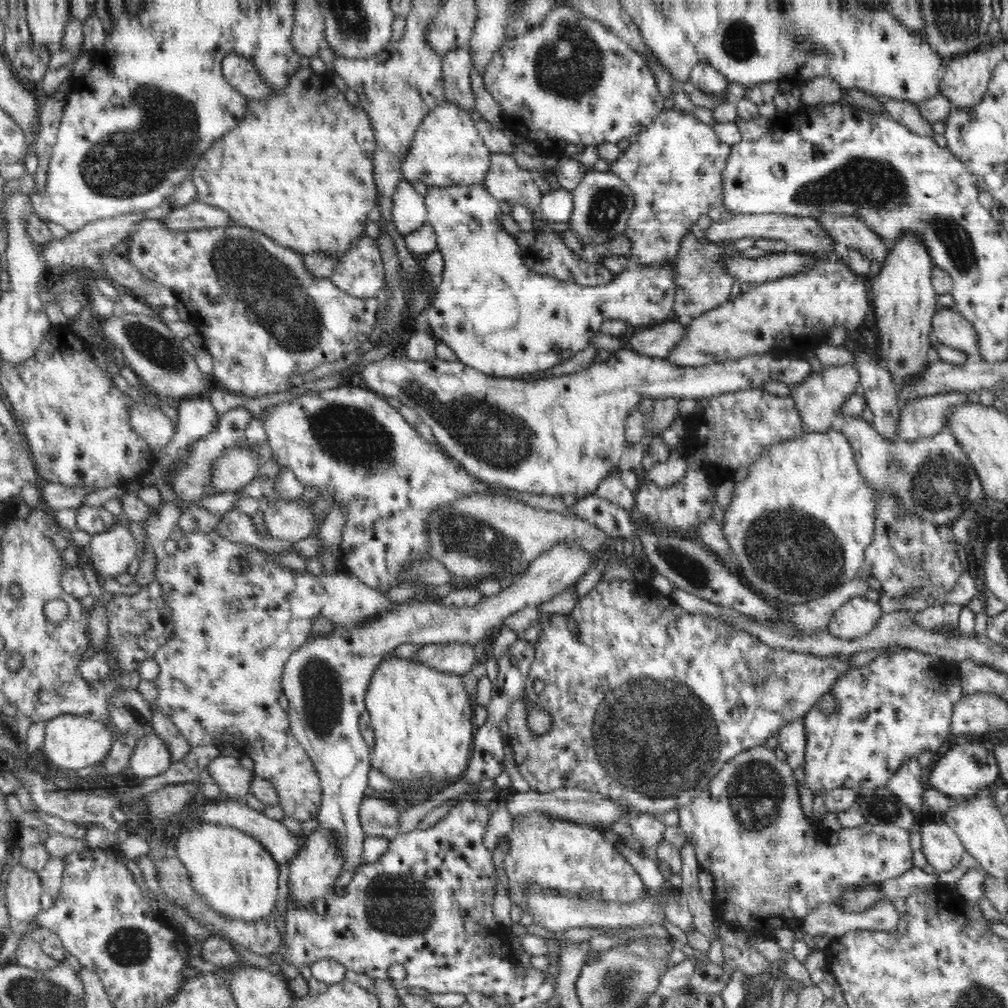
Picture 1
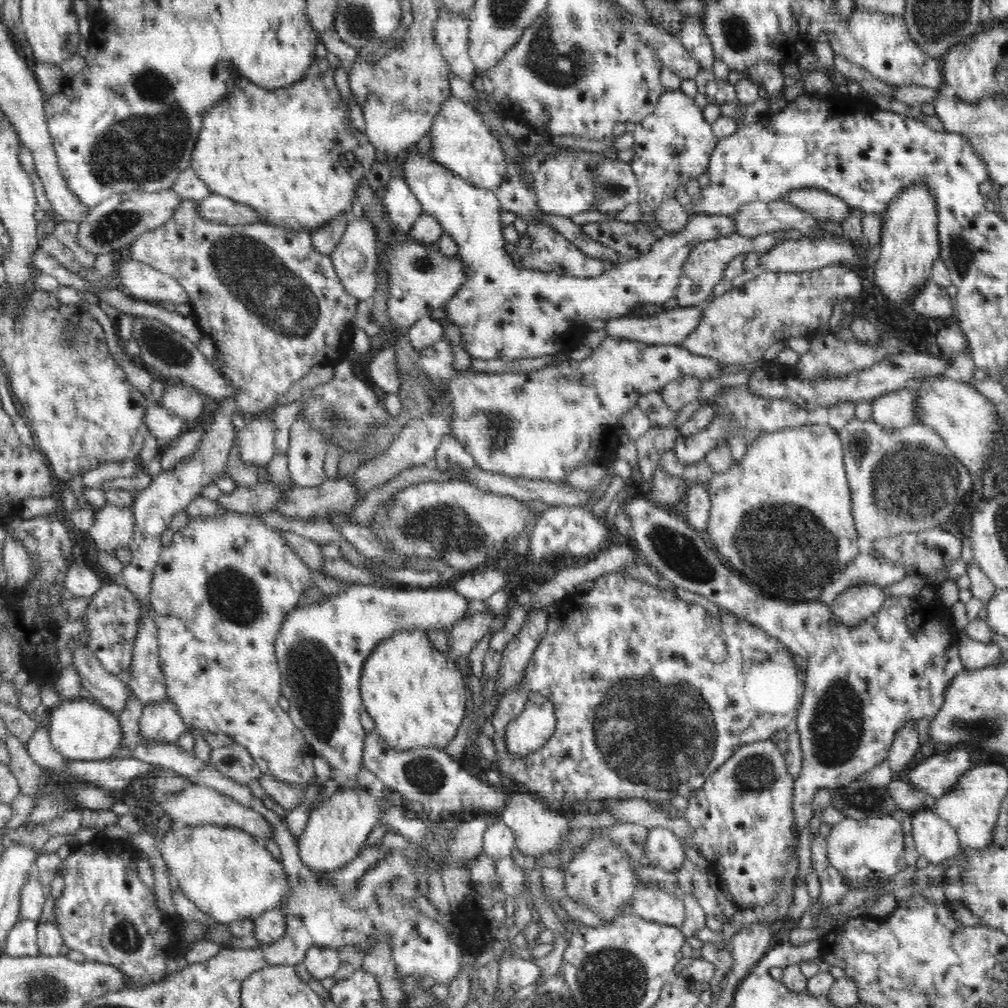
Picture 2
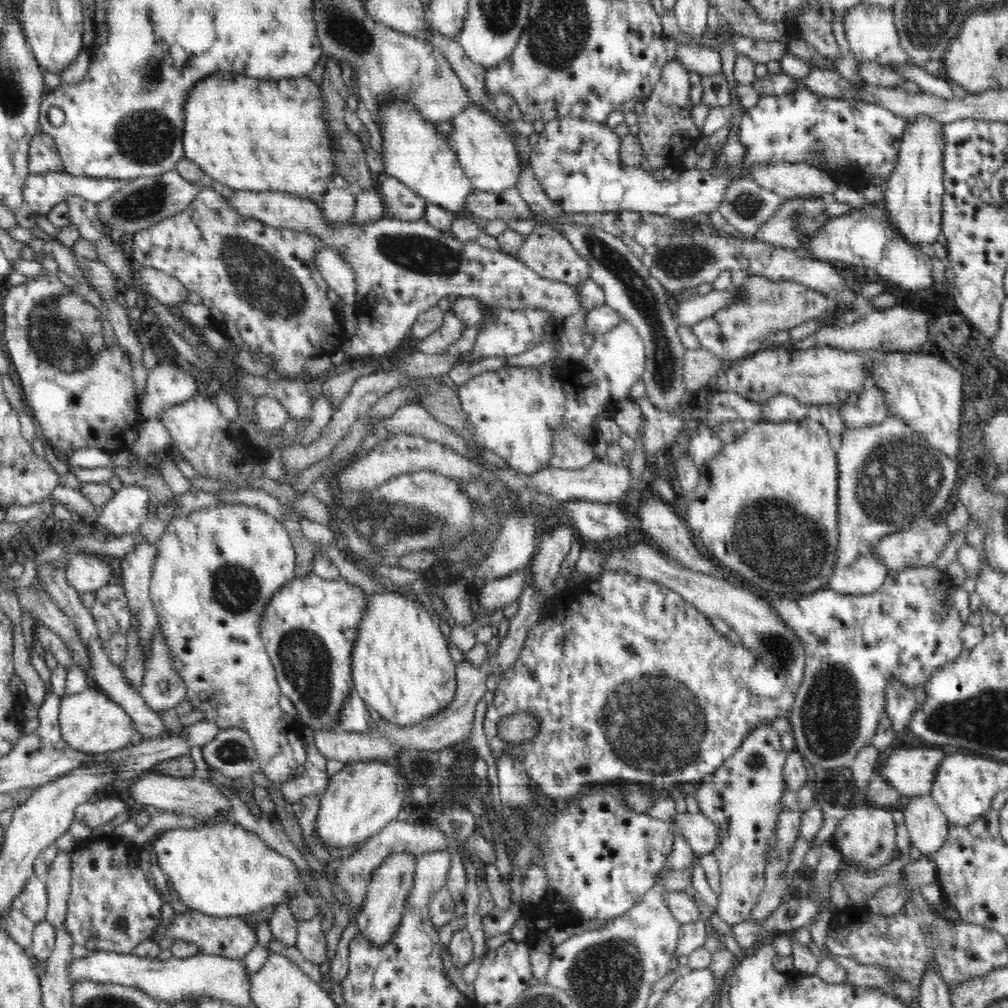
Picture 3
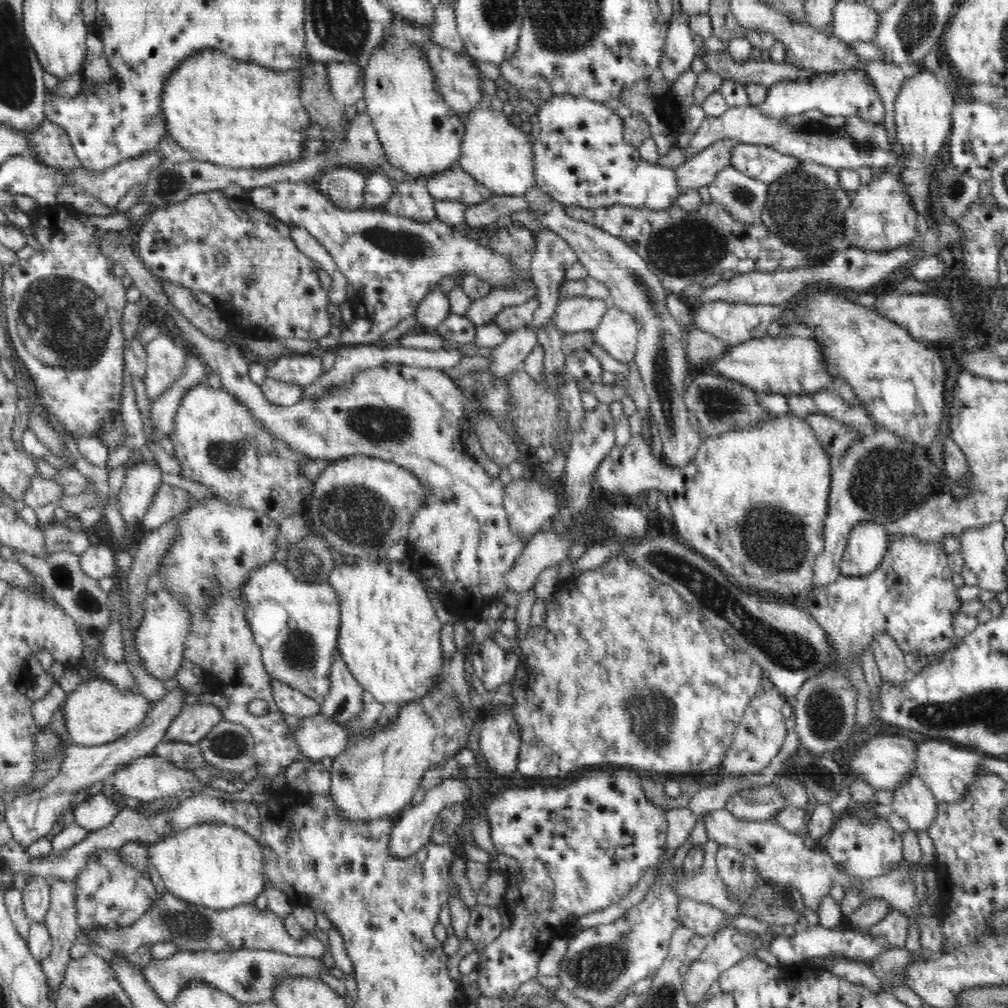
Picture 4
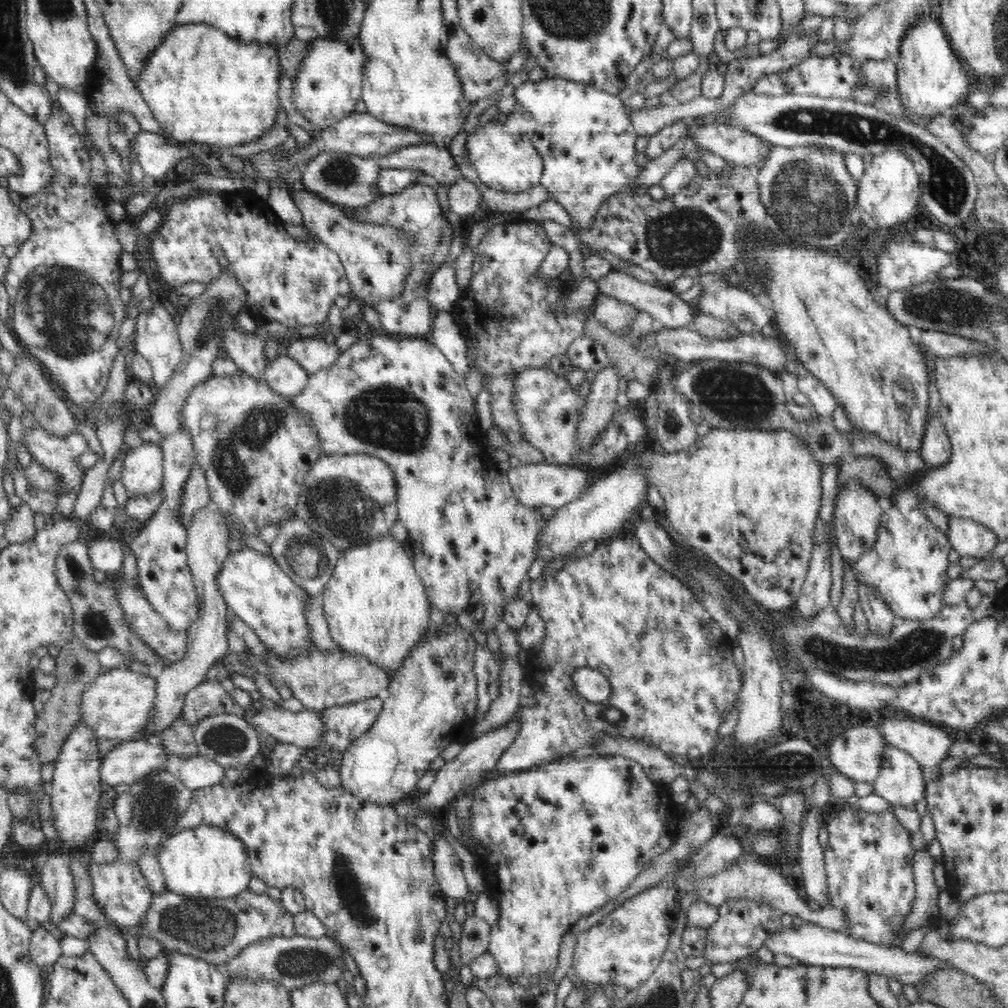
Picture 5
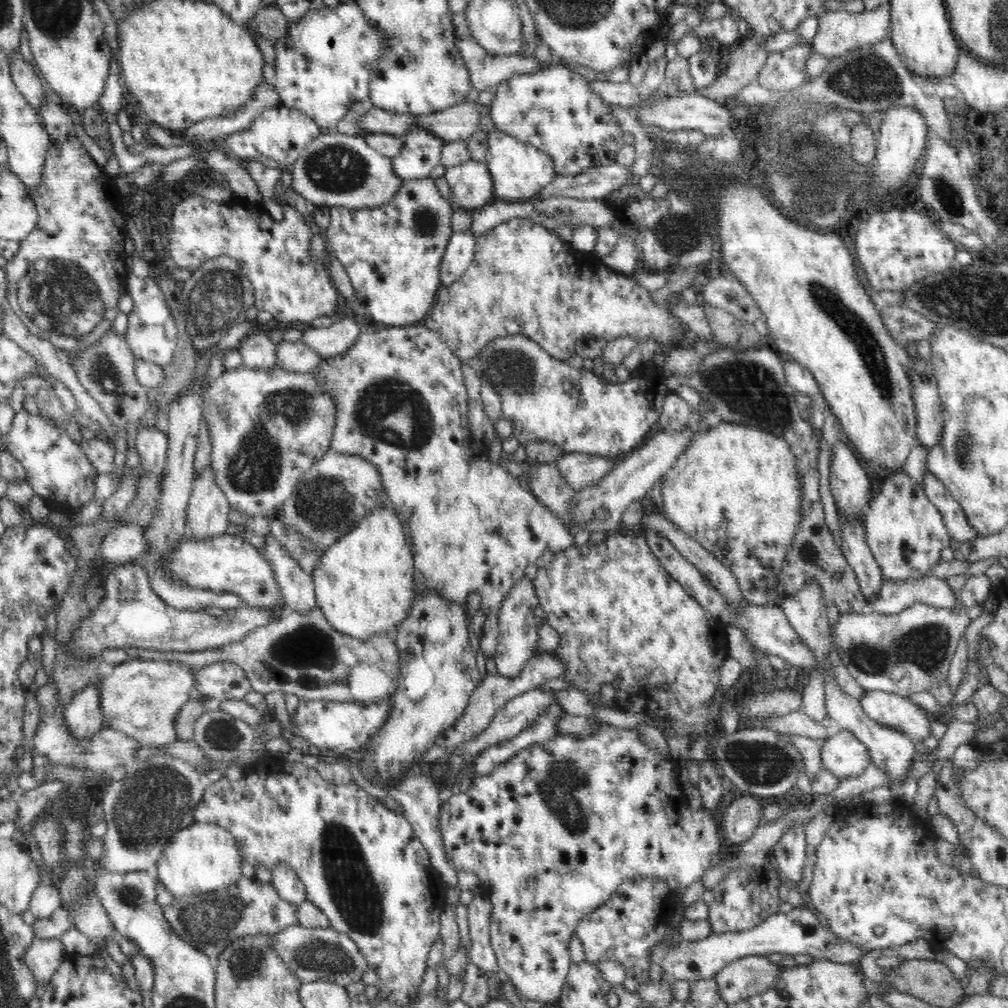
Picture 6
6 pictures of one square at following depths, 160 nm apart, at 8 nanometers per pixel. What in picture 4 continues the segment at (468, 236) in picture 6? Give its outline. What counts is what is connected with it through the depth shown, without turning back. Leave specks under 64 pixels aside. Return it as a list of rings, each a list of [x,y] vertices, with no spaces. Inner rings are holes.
[[[440,286],[434,287],[417,306],[415,330],[428,332],[435,331],[446,318],[451,314],[448,295],[444,294]]]

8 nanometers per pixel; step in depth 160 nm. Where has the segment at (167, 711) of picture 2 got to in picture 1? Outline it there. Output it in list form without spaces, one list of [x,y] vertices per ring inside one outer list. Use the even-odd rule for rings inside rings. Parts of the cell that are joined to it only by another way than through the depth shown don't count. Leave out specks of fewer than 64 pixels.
[[[156,731],[143,734],[137,742],[129,767],[136,778],[144,780],[162,774],[169,766],[172,754],[168,745],[158,737]]]

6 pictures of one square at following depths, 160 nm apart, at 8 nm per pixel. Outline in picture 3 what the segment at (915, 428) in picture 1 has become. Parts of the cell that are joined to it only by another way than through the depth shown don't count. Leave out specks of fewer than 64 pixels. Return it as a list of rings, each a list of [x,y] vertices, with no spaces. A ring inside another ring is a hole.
[[[876,386],[859,393],[859,400],[856,404],[844,403],[835,407],[847,428],[877,425],[888,418],[884,405],[884,393]]]

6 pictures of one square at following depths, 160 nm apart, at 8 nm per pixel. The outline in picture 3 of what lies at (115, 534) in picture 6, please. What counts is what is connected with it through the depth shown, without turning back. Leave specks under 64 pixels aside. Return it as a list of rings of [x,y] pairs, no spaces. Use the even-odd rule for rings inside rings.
[[[77,554],[66,562],[68,583],[80,594],[94,593],[112,578],[112,566],[98,555]]]

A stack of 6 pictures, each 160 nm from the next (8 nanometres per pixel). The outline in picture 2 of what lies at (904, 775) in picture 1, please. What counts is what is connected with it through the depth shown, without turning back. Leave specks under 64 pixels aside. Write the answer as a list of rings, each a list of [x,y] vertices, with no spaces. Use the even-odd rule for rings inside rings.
[[[910,719],[904,721],[903,727],[895,734],[887,756],[894,779],[904,779],[905,772],[914,766],[910,762],[920,748],[919,738],[920,734],[914,723]]]

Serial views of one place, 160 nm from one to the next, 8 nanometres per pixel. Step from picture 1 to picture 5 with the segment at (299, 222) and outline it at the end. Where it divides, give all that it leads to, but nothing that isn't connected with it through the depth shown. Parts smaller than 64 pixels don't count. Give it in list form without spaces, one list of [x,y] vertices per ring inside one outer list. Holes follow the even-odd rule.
[[[182,23],[176,25],[164,38],[163,41],[149,54],[149,59],[145,62],[143,69],[139,72],[136,88],[141,92],[142,98],[153,112],[154,119],[160,126],[162,131],[178,143],[206,143],[212,145],[211,151],[217,151],[222,146],[232,146],[235,144],[253,142],[260,140],[264,134],[272,132],[274,124],[276,124],[276,110],[280,104],[278,99],[278,76],[282,71],[281,64],[274,50],[274,47],[266,45],[260,41],[236,41],[218,29],[218,27],[210,26],[206,23]]]

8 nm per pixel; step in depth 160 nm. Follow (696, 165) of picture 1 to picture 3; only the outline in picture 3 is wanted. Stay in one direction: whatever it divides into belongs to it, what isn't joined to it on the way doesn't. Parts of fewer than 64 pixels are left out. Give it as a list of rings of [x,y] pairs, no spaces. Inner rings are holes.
[[[680,59],[666,61],[657,85],[644,100],[643,117],[638,118],[640,132],[637,138],[642,144],[641,165],[652,174],[656,172],[660,175],[666,166],[679,172],[684,170],[681,155],[684,150],[695,148],[698,138],[703,134],[702,128],[696,124],[694,105],[690,101],[691,74]]]

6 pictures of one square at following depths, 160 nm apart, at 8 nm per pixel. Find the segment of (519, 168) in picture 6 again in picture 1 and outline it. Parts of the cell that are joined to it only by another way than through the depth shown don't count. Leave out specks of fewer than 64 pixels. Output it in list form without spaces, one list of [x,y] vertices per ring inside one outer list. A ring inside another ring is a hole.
[[[446,101],[433,108],[420,122],[400,172],[403,180],[410,184],[412,180],[422,180],[426,186],[442,188],[466,184],[483,185],[490,170],[490,156],[491,152],[478,134],[470,112]]]

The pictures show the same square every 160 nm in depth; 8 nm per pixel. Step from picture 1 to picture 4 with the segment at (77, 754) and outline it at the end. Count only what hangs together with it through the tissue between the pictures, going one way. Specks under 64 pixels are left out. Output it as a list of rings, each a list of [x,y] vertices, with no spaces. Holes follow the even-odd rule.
[[[98,677],[75,688],[67,695],[62,705],[70,742],[82,746],[96,746],[114,742],[136,730],[146,716],[150,701],[142,693],[118,689],[108,679]]]

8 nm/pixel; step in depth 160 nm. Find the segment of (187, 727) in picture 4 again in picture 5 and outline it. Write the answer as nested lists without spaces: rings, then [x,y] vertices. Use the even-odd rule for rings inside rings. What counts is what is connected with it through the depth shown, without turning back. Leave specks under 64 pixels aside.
[[[205,679],[186,694],[181,714],[186,723],[195,728],[203,718],[238,711],[232,694],[224,688],[220,679]]]

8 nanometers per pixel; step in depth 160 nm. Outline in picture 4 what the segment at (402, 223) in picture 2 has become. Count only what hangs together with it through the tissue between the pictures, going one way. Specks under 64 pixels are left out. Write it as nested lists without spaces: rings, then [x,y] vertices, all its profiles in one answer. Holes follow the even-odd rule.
[[[422,180],[402,181],[381,210],[420,222],[430,222],[437,218],[434,200]]]

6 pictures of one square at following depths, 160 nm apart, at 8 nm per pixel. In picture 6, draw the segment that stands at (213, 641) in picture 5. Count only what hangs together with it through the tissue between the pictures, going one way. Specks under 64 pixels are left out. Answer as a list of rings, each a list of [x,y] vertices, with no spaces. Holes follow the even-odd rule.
[[[210,465],[204,472],[195,473],[190,491],[186,522],[190,537],[203,539],[226,533],[230,503],[216,481]]]

